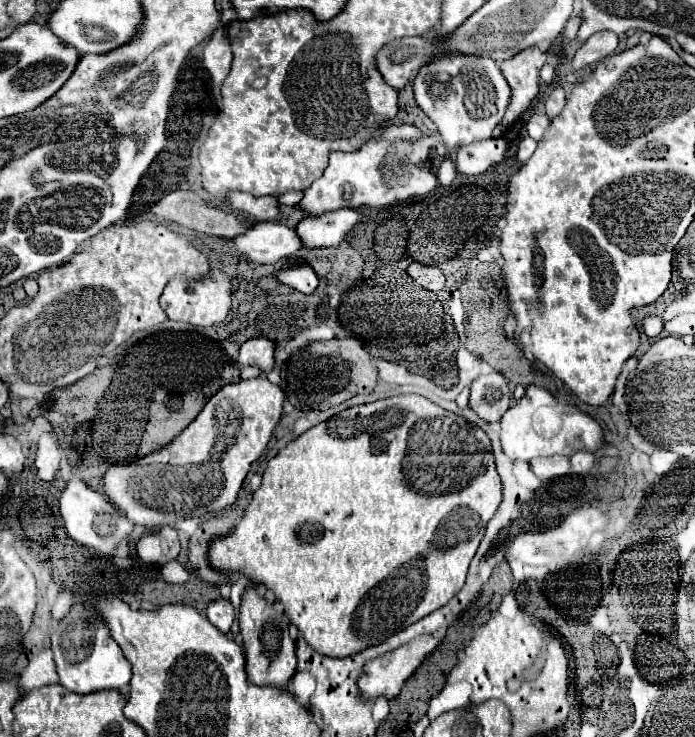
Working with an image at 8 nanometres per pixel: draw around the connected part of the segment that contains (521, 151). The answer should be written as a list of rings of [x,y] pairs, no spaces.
[[[525,137],[519,143],[517,159],[522,164],[526,163],[537,147],[537,142],[530,137]]]

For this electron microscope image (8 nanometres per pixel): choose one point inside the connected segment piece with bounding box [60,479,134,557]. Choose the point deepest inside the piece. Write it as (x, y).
(91, 520)

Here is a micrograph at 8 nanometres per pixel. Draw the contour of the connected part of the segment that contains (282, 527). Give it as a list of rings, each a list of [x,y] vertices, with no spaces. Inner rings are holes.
[[[398,395],[398,397],[388,397],[388,399],[380,399],[366,405],[356,405],[308,429],[298,439],[288,443],[274,459],[268,461],[268,467],[262,475],[262,485],[254,493],[252,503],[246,507],[246,515],[228,537],[220,537],[212,541],[208,559],[216,571],[244,573],[248,577],[254,577],[268,591],[274,591],[276,597],[284,603],[286,615],[304,633],[304,639],[318,653],[324,653],[328,657],[348,657],[372,645],[382,643],[390,635],[420,621],[428,613],[444,607],[464,587],[470,561],[476,555],[480,539],[486,531],[486,529],[480,529],[480,517],[488,513],[488,505],[484,505],[484,493],[480,493],[476,485],[484,485],[484,477],[488,477],[488,473],[492,473],[492,517],[494,517],[498,505],[502,503],[502,483],[496,473],[492,443],[480,427],[476,427],[474,423],[466,421],[464,417],[456,413],[450,413],[438,407],[436,403],[424,399],[422,395]],[[414,445],[426,445],[430,449],[428,455],[422,455],[422,451],[414,451]]]

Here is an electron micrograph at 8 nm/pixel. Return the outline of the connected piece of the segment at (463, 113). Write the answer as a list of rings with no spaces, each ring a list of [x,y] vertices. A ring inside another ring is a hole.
[[[440,53],[426,63],[414,79],[414,99],[422,111],[436,123],[446,147],[458,149],[478,139],[492,137],[510,103],[510,85],[492,57],[464,53]]]

